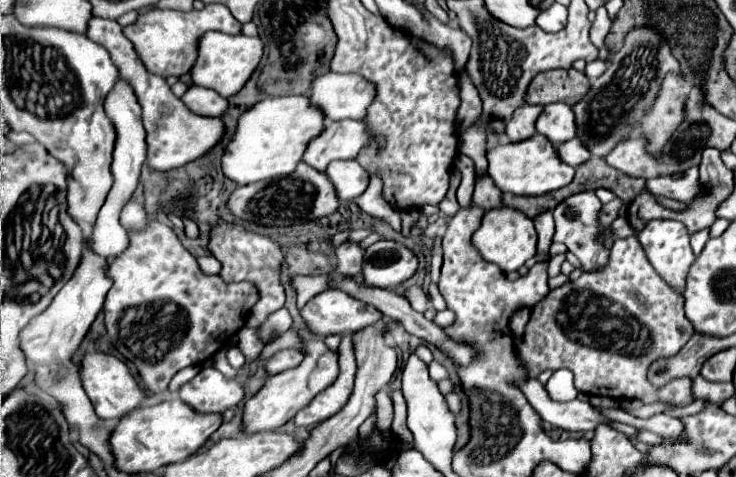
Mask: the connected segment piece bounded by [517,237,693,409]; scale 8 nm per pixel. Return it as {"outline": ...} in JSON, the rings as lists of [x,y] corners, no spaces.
{"outline":[[[635,237],[617,239],[611,247],[611,259],[605,271],[587,273],[581,277],[579,289],[577,285],[563,285],[553,289],[537,307],[533,307],[533,317],[529,327],[525,329],[523,343],[517,345],[517,355],[529,365],[529,373],[543,369],[559,369],[565,367],[575,375],[575,387],[585,395],[605,395],[615,401],[641,401],[641,403],[669,403],[671,407],[687,407],[693,403],[691,379],[681,377],[673,379],[665,389],[669,389],[669,397],[663,397],[663,387],[655,387],[647,379],[647,371],[653,361],[675,357],[677,351],[691,339],[693,325],[685,317],[683,297],[679,297],[669,285],[665,285],[659,275],[653,271],[641,245]]]}

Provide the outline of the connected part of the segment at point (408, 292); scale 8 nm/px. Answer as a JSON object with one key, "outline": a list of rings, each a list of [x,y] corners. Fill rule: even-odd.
{"outline":[[[416,286],[408,288],[404,291],[404,295],[414,310],[424,313],[428,309],[429,296],[422,288]]]}

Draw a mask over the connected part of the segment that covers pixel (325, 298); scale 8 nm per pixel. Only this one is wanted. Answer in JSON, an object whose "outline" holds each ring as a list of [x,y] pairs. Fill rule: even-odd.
{"outline":[[[333,289],[309,299],[299,313],[309,333],[319,337],[333,333],[347,335],[381,319],[381,313],[375,307]]]}

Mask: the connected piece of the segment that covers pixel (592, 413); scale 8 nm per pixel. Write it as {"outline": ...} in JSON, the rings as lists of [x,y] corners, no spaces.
{"outline":[[[529,379],[519,387],[525,393],[527,401],[533,405],[533,409],[541,415],[541,419],[551,423],[553,427],[567,429],[567,431],[591,431],[597,425],[613,423],[613,419],[593,409],[587,401],[579,401],[579,399],[573,399],[569,403],[551,401],[545,387],[537,379]]]}

